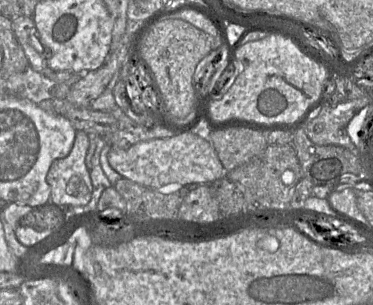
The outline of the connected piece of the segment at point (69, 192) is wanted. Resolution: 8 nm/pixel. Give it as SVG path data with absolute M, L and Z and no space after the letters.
M77 131L71 152L65 158L52 162L47 183L51 199L58 206L85 206L91 199L93 185L85 164L89 135Z

